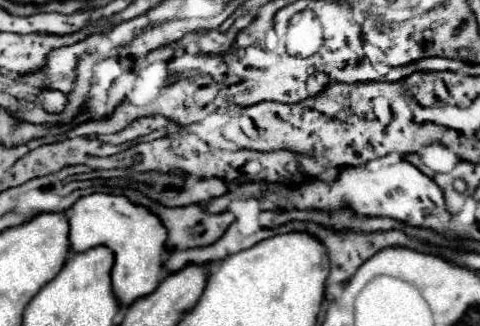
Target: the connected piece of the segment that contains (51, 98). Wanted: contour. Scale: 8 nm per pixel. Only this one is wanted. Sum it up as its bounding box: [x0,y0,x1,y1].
[38,92,66,112]

